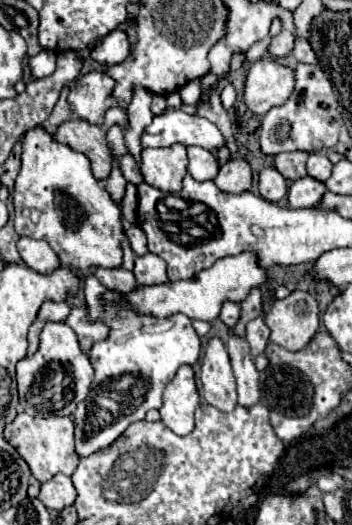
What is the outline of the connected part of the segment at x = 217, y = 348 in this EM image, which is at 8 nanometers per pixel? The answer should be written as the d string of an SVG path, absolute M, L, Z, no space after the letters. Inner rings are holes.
M218 336L208 340L208 348L200 366L202 394L204 400L216 406L222 412L234 410L236 396L236 378L232 374L232 364L228 362L228 352Z

